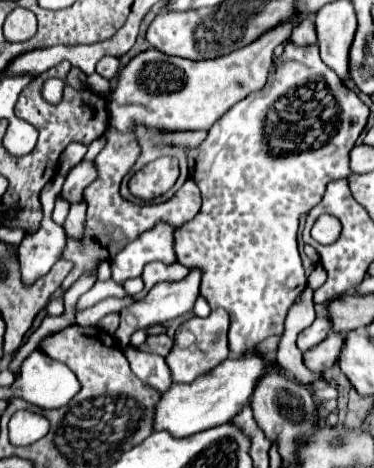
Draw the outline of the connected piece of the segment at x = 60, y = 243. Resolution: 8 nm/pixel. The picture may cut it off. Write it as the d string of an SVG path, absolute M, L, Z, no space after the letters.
M54 177L40 193L40 203L44 209L44 219L38 231L32 235L26 235L18 247L18 259L20 259L20 269L22 269L22 279L24 283L34 283L42 275L46 275L52 265L62 257L62 251L66 247L66 233L60 225L56 225L50 217L52 207L50 203L56 199L56 195L62 189L64 179Z

